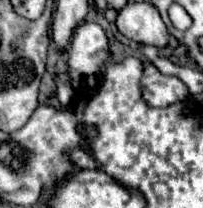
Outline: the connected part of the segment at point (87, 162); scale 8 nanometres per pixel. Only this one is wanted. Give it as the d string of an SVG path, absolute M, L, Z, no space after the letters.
M73 150L71 152L71 160L79 168L99 168L99 162L95 162L95 158L91 158L91 154L87 154L85 150Z

